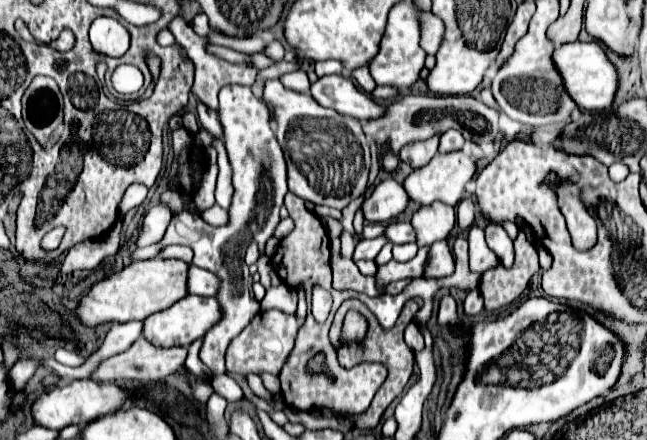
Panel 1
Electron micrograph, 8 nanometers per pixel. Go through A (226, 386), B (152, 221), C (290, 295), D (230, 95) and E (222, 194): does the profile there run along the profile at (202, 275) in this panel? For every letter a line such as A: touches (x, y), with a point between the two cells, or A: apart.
A: apart
B: apart
C: apart
D: touches (212, 273)
E: apart

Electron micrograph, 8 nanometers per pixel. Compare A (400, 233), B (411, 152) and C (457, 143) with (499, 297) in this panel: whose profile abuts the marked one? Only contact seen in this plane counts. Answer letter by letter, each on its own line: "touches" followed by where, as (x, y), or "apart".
A: apart
B: apart
C: apart

